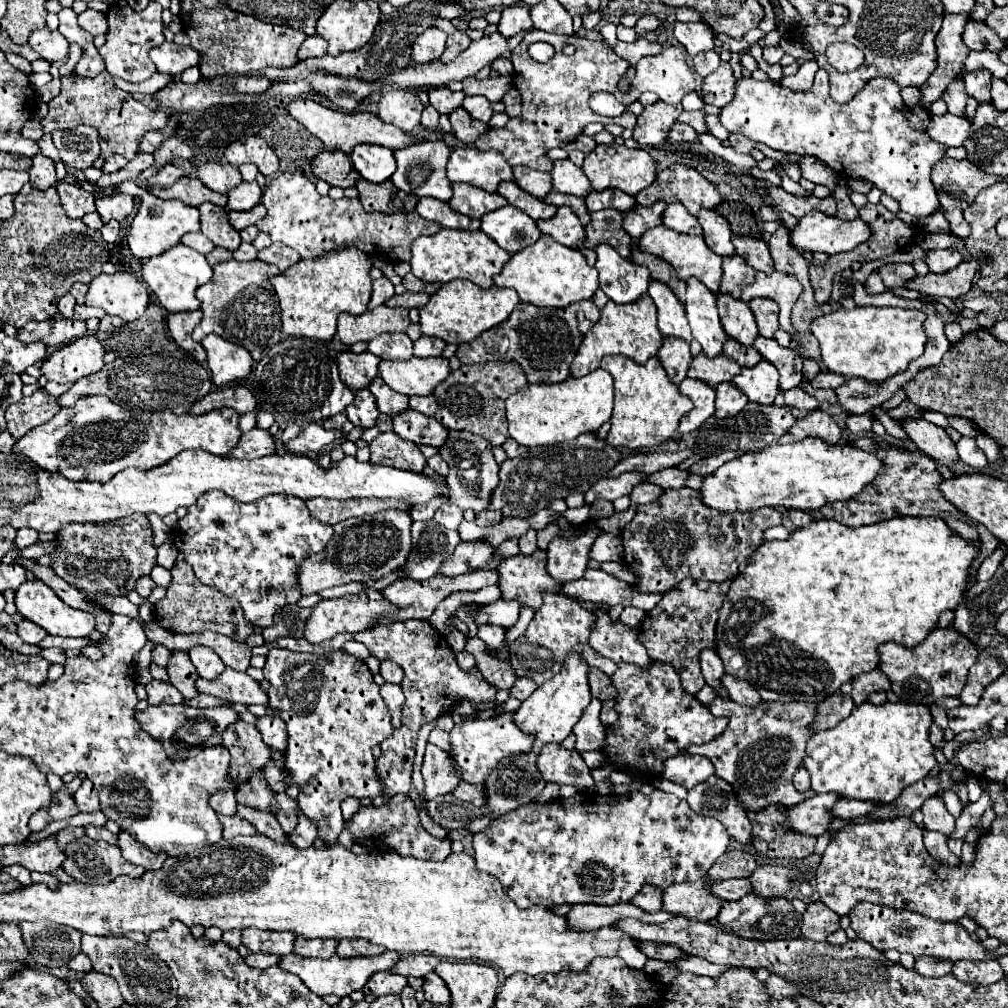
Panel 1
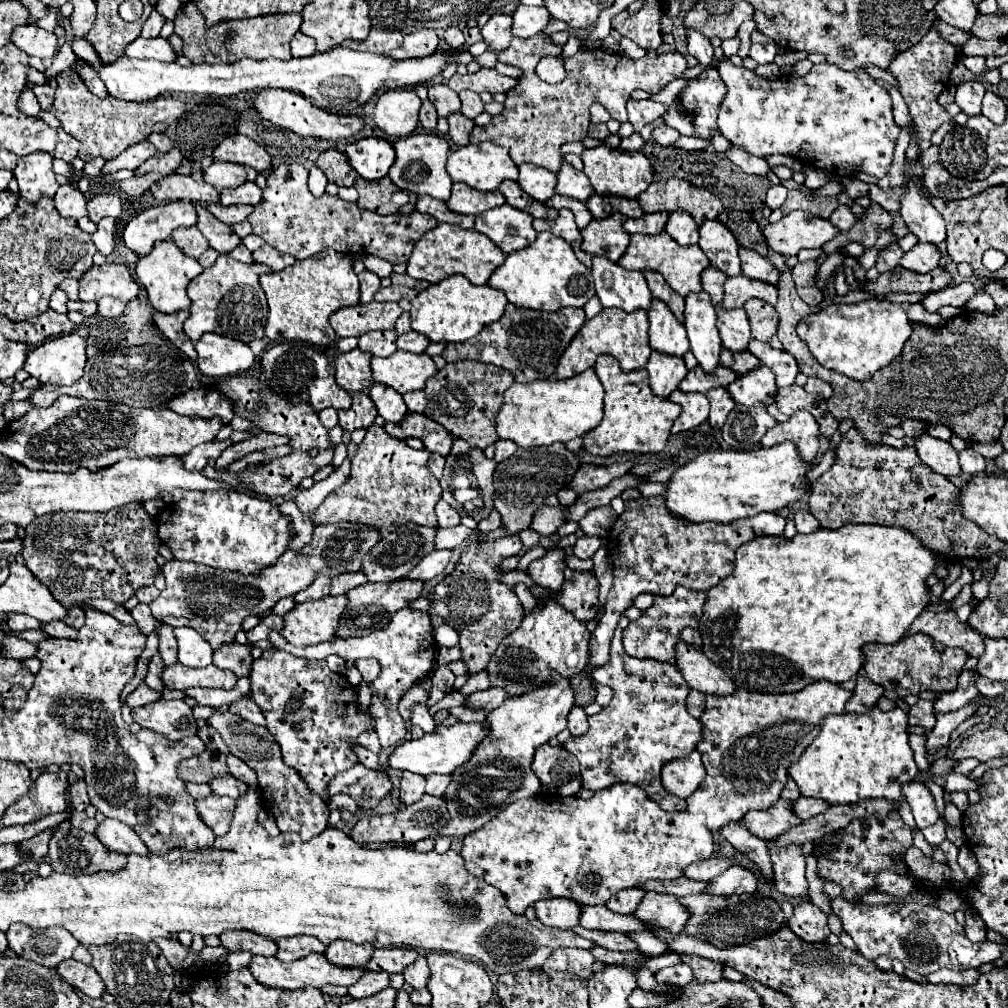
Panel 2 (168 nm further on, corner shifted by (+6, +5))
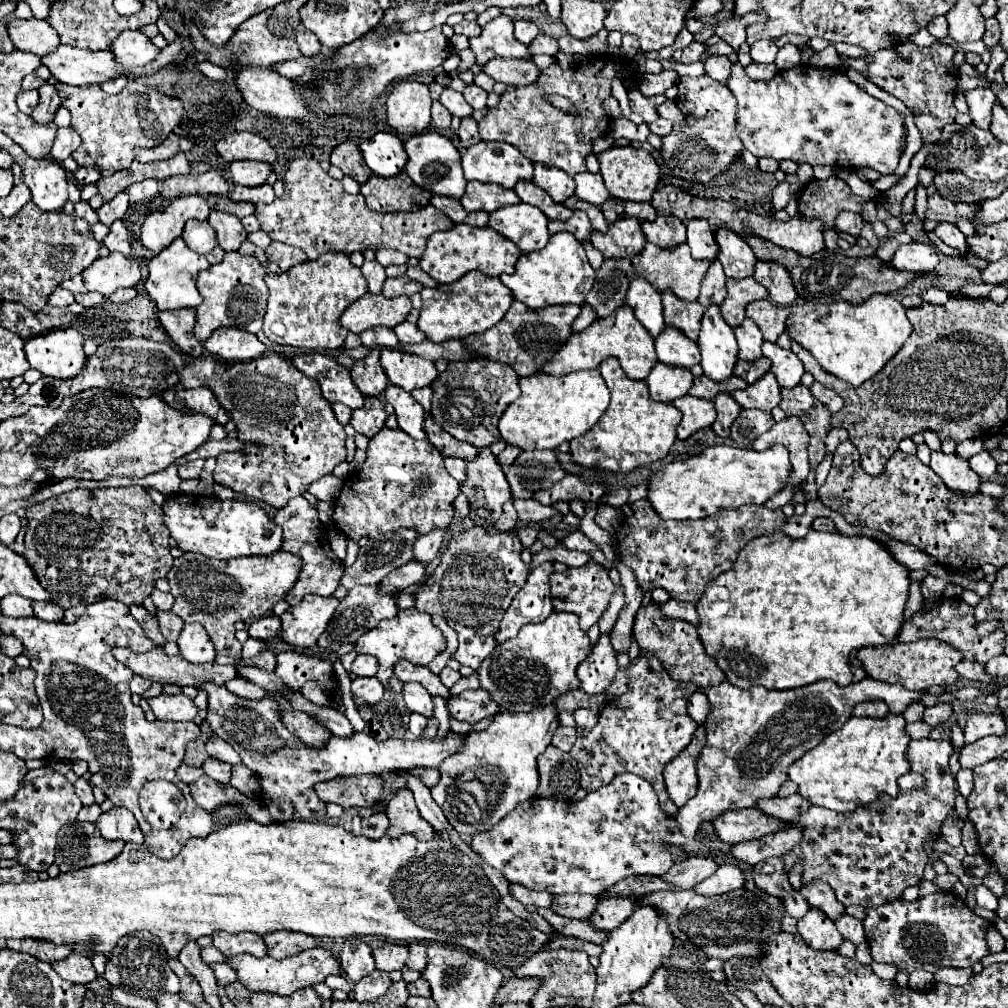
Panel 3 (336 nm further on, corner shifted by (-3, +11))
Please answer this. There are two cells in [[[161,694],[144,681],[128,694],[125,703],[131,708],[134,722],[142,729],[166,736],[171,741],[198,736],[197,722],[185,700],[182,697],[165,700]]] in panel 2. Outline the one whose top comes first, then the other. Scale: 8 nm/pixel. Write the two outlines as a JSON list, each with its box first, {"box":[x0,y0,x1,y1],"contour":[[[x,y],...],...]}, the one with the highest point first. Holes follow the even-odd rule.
[{"box":[125,681,161,709],"contour":[[[143,681],[142,684],[139,684],[139,686],[131,692],[131,694],[128,694],[125,703],[127,703],[126,705],[129,706],[129,708],[133,709],[139,706],[144,706],[144,704],[156,702],[156,700],[161,699],[161,694],[161,691],[149,688]]]},{"box":[131,697,199,741],"contour":[[[161,697],[156,702],[131,709],[131,714],[134,722],[142,729],[166,736],[171,741],[198,736],[199,728],[192,709],[182,697],[177,700]]]}]

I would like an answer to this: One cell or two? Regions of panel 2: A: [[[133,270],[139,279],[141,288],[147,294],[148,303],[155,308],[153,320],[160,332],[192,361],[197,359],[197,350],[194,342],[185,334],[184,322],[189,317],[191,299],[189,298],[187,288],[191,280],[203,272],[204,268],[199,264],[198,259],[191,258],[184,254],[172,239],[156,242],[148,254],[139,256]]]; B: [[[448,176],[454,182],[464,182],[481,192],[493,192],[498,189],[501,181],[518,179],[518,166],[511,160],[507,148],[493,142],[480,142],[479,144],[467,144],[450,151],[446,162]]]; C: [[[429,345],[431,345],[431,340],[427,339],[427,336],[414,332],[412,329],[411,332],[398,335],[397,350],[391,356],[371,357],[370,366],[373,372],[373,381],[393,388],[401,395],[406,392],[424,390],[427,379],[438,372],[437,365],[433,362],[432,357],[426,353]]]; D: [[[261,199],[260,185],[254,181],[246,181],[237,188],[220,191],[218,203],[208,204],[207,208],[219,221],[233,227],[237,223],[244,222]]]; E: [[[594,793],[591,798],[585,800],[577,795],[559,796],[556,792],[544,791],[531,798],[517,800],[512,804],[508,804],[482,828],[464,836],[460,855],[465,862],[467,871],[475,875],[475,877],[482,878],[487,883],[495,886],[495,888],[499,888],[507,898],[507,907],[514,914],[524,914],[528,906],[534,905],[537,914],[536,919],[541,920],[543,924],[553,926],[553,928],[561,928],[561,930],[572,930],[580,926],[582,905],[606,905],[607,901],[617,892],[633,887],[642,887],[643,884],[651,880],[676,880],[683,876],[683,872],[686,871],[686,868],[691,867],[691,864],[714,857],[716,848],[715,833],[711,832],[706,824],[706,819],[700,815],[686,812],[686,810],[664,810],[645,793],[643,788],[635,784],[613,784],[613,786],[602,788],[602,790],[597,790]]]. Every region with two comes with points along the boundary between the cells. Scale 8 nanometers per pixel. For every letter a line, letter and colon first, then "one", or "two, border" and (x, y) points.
A: two, border (187, 309), (179, 309), (170, 313), (156, 311)
B: one
C: two, border (397, 349), (411, 351), (425, 353)
D: two, border (218, 203), (220, 202), (224, 205), (250, 204), (253, 207)
E: two, border (533, 904), (538, 899), (555, 896), (569, 897), (578, 900), (582, 904)

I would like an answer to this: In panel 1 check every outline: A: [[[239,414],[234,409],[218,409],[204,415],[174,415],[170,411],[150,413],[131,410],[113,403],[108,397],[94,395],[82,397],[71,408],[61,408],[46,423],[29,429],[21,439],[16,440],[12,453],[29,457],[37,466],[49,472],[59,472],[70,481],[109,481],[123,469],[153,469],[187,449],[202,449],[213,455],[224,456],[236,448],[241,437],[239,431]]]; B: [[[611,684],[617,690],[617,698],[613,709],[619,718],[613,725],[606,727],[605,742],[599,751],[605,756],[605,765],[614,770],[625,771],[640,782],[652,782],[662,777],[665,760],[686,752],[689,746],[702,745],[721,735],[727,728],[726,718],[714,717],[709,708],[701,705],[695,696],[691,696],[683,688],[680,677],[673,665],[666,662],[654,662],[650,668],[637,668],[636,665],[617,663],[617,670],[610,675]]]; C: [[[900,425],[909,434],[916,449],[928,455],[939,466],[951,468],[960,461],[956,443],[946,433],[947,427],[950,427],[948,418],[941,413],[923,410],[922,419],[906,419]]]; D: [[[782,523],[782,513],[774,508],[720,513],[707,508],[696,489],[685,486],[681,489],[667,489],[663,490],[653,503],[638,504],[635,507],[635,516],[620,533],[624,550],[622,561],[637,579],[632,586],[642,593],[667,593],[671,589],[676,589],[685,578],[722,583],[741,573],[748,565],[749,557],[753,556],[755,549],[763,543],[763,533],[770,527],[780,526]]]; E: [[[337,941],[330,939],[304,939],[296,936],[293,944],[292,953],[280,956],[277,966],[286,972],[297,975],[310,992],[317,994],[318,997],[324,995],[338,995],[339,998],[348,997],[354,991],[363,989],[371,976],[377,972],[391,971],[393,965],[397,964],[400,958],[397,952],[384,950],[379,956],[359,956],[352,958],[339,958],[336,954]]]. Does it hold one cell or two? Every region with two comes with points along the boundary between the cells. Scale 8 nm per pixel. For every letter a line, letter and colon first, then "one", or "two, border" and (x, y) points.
A: one
B: one
C: two, border (923, 418), (934, 424), (945, 430)
D: one
E: two, border (292, 951), (294, 954), (301, 956), (319, 958), (326, 958), (335, 954)

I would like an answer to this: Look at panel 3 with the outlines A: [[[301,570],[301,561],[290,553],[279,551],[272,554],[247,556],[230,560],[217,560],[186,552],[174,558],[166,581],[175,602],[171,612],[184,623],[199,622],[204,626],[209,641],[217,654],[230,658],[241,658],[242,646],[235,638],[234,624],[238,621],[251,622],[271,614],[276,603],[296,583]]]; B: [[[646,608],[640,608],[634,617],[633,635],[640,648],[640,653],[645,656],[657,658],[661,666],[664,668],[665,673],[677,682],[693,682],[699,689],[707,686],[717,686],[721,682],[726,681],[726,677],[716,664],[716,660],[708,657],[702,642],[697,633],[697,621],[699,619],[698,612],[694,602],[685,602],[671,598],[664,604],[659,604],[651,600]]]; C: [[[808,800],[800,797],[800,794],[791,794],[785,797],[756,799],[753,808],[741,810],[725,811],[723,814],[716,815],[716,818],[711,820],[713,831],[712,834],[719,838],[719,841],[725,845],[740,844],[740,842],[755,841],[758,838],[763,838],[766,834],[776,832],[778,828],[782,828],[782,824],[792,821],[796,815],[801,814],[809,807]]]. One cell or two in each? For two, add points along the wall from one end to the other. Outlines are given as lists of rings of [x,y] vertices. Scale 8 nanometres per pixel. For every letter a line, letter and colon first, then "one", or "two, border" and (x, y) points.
A: one
B: two, border (661, 605), (660, 608), (672, 617), (681, 617), (696, 625)
C: two, border (753, 808), (755, 807), (770, 817), (776, 817), (782, 823)

